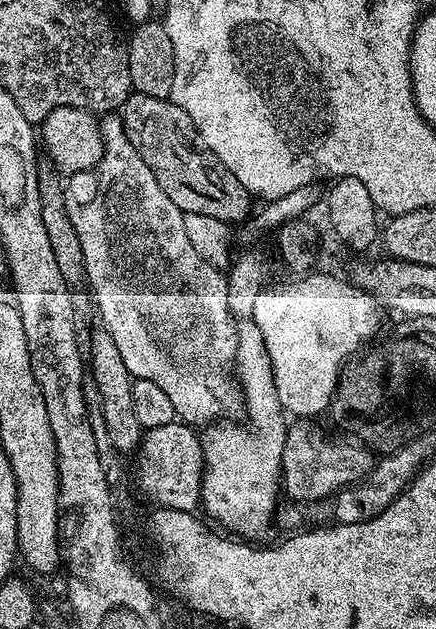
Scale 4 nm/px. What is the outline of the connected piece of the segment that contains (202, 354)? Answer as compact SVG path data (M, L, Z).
M104 113L99 116L100 132L102 133L102 145L104 146L104 155L100 159L100 164L94 168L94 176L96 175L96 184L91 187L88 183L80 183L84 181L72 181L64 188L64 200L66 201L66 213L70 217L70 225L74 225L74 233L78 233L78 241L82 241L82 257L84 258L84 274L86 276L87 286L92 286L92 295L96 298L96 307L100 310L100 321L102 326L110 333L110 337L114 337L114 345L118 345L118 353L122 355L122 365L128 370L132 379L145 379L146 381L154 381L154 385L158 385L158 389L162 389L162 393L166 393L166 397L170 397L170 402L174 404L177 416L183 422L189 425L212 425L217 421L223 420L224 415L232 415L236 410L242 407L242 392L238 381L233 374L230 374L230 368L233 366L236 357L236 325L237 320L232 318L230 313L230 305L228 304L228 280L225 272L221 270L215 263L207 263L198 253L198 249L194 249L194 245L190 245L190 237L186 237L186 221L184 220L185 212L178 209L178 205L174 205L174 201L170 201L170 197L166 197L166 193L162 193L162 185L158 185L158 181L154 181L154 173L150 173L150 165L146 165L146 161L142 161L142 157L138 157L138 149L134 149L134 145L130 145L130 137L126 137L124 132L124 123L120 120L119 114Z

